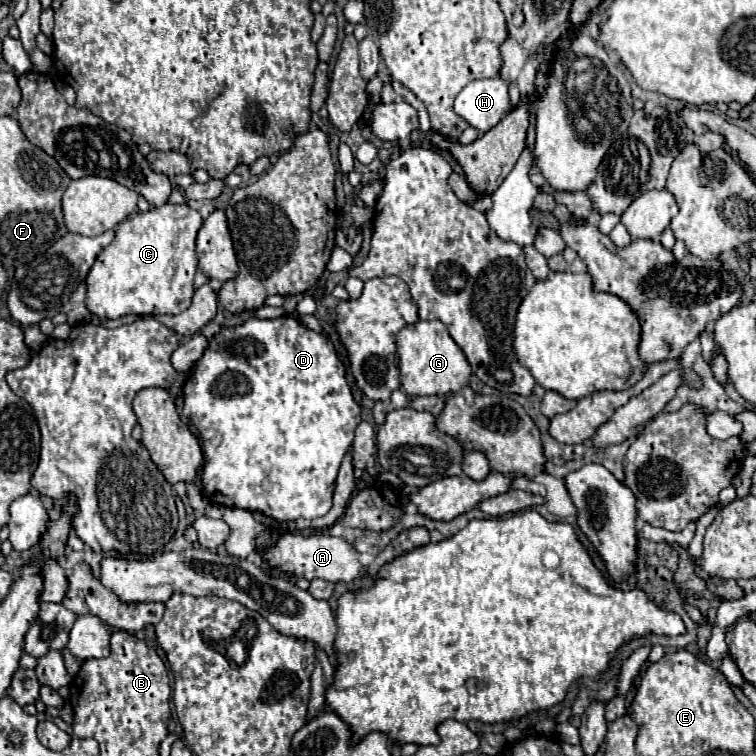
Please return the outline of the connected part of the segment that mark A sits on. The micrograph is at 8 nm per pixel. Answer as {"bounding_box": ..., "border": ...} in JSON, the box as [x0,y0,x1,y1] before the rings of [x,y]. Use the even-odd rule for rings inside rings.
{"bounding_box":[264,534,362,582],"border":[[[284,534],[276,546],[270,546],[266,550],[264,560],[274,568],[280,568],[296,576],[304,576],[308,580],[322,578],[328,582],[352,582],[362,574],[362,564],[358,560],[356,548],[344,538],[334,538],[328,534],[312,534],[308,538],[300,534]]]}

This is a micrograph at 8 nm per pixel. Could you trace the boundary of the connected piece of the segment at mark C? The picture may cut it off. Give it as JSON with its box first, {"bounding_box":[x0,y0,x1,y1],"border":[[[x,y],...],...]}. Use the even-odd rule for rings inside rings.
{"bounding_box":[86,204,202,318],"border":[[[164,204],[160,208],[138,212],[136,216],[124,220],[116,228],[116,238],[110,246],[102,250],[96,258],[90,274],[86,278],[86,308],[98,318],[122,318],[128,314],[180,314],[192,302],[194,294],[194,274],[196,274],[196,234],[202,226],[202,216],[188,204]]]}

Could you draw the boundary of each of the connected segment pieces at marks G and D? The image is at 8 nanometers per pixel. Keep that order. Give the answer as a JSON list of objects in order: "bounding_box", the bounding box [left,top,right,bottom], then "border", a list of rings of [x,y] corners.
[{"bounding_box":[398,320,472,396],"border":[[[440,320],[416,322],[406,326],[398,334],[398,356],[400,356],[400,378],[402,390],[408,396],[448,396],[460,392],[468,386],[472,368],[460,350],[460,346],[452,340],[446,326]]]},{"bounding_box":[182,316,360,522],"border":[[[282,316],[276,320],[250,318],[242,326],[224,328],[220,334],[216,334],[212,344],[206,348],[204,356],[196,362],[190,380],[184,384],[184,410],[182,410],[182,414],[188,416],[190,422],[198,428],[198,434],[202,440],[204,466],[202,466],[200,480],[202,480],[202,490],[204,490],[206,498],[210,500],[210,504],[236,506],[236,508],[244,508],[244,510],[252,510],[252,512],[262,512],[264,516],[270,516],[278,522],[288,522],[298,520],[298,518],[312,520],[318,516],[324,516],[330,510],[338,468],[342,464],[344,454],[352,446],[354,430],[360,422],[360,406],[352,398],[352,390],[346,382],[346,370],[344,370],[344,364],[336,356],[334,344],[328,338],[308,330],[292,316]]]}]

